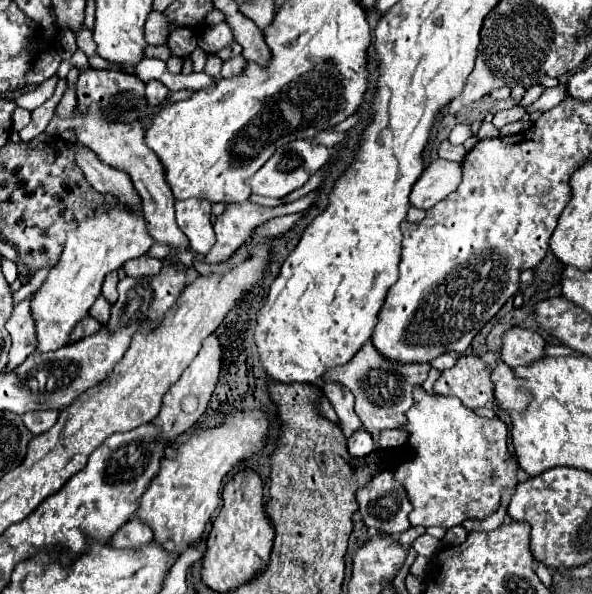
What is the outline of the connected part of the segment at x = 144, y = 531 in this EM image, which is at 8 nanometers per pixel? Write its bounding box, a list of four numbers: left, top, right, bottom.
[110,515,152,547]

